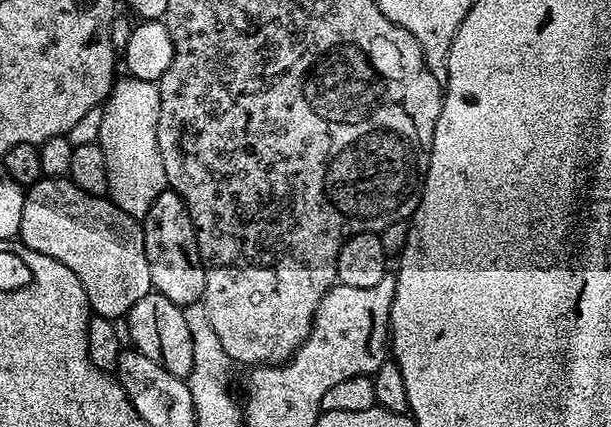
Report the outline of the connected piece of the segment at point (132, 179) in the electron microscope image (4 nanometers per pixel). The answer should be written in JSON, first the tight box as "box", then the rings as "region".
{"box":[99,74,164,212],"region":[[[125,74],[114,79],[109,99],[102,112],[102,128],[99,143],[107,154],[108,199],[119,205],[124,212],[137,212],[137,172],[164,172],[157,145],[157,123],[161,99],[157,84],[151,80]]]}

